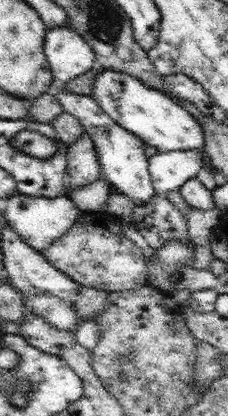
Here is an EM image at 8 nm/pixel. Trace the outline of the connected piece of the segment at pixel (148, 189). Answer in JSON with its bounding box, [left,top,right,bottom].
[52,83,156,202]

